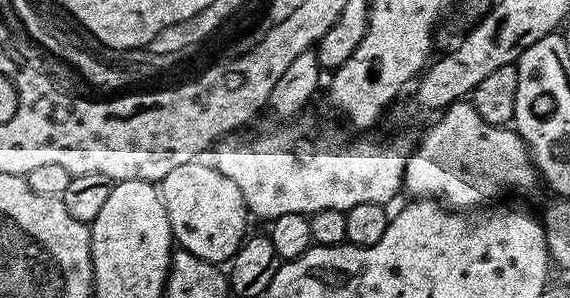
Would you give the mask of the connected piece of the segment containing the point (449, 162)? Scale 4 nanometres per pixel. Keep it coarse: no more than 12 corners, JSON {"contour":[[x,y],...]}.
{"contour":[[452,103],[409,152],[405,194],[478,209],[528,190],[509,126]]}

